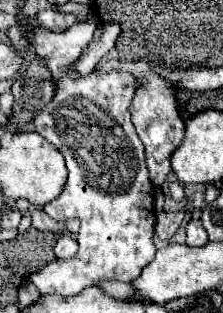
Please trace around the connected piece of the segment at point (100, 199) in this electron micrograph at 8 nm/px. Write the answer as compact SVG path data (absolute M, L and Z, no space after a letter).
M18 16L18 22L30 24L30 38L34 40L36 54L46 58L50 72L54 76L58 74L58 92L42 112L34 118L36 132L44 136L50 144L54 144L66 158L68 168L68 182L62 190L62 194L44 206L44 212L54 220L68 220L68 218L80 218L82 226L78 232L78 256L70 260L54 260L46 268L42 268L38 274L32 274L30 280L36 284L40 294L58 294L58 296L74 296L86 286L94 286L100 280L122 280L132 282L140 270L154 258L154 224L156 224L156 212L154 212L154 188L148 180L148 168L144 162L144 146L130 122L128 106L136 92L136 80L126 72L108 72L108 74L92 74L92 76L74 76L70 72L70 64L60 68L60 62L74 62L80 52L84 50L86 42L92 40L92 34L96 32L98 24L92 20L78 22L70 26L64 34L54 32L42 32L42 28L34 28L34 20L26 16Z

